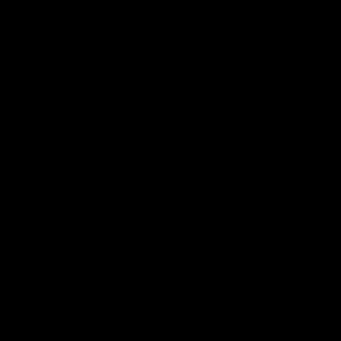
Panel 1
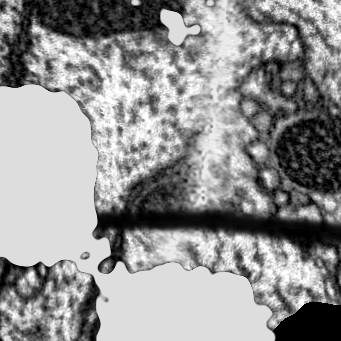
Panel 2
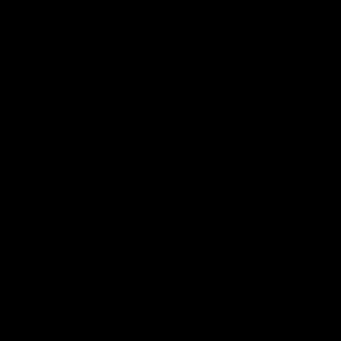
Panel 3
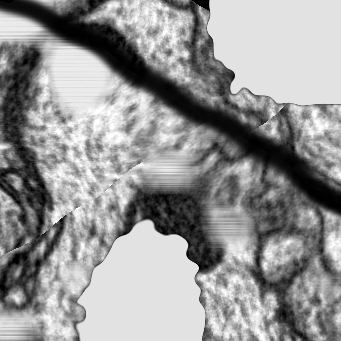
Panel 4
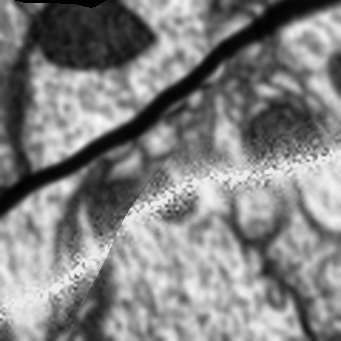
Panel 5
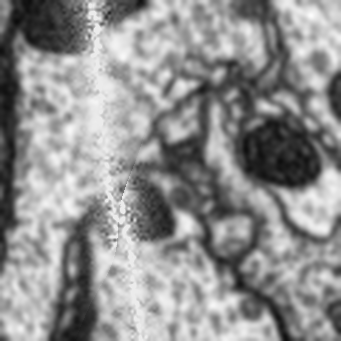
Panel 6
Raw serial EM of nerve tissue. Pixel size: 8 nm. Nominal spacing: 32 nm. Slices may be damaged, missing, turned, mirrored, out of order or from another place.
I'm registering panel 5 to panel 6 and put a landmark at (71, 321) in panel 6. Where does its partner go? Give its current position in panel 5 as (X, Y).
(74, 300)

